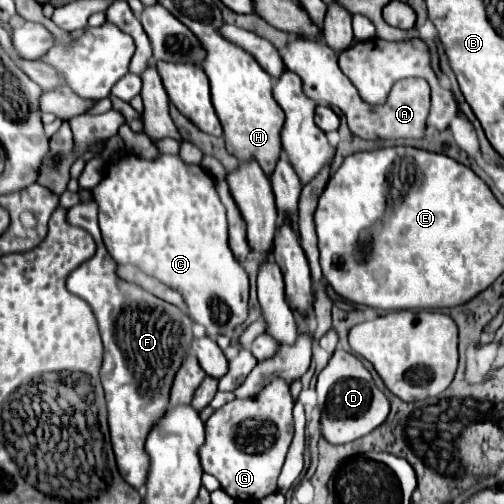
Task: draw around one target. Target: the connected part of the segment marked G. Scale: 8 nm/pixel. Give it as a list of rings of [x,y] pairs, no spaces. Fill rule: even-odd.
[[[272,380],[256,398],[234,400],[206,422],[206,444],[200,448],[204,472],[218,478],[222,490],[238,502],[258,502],[276,492],[276,480],[294,436],[294,400],[284,380]]]

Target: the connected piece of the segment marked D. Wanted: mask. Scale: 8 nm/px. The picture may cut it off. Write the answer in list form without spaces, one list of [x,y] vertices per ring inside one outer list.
[[[336,348],[328,366],[318,374],[316,392],[322,408],[322,434],[330,444],[346,444],[366,436],[378,428],[390,412],[388,398],[376,388],[370,372],[354,354],[342,348]]]

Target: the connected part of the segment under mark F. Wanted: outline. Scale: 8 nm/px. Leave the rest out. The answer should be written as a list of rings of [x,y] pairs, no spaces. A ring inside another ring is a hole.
[[[94,200],[72,206],[68,210],[68,222],[88,230],[96,242],[96,254],[88,262],[82,262],[72,276],[68,276],[66,286],[72,294],[84,298],[96,314],[104,342],[100,378],[108,402],[112,448],[120,476],[124,476],[124,480],[138,490],[142,484],[146,484],[150,464],[144,442],[152,424],[156,424],[156,420],[160,420],[160,416],[164,416],[168,410],[172,380],[184,362],[184,356],[190,354],[194,322],[174,304],[168,304],[138,284],[120,280],[116,276],[118,264],[104,248],[98,228],[98,204]]]

